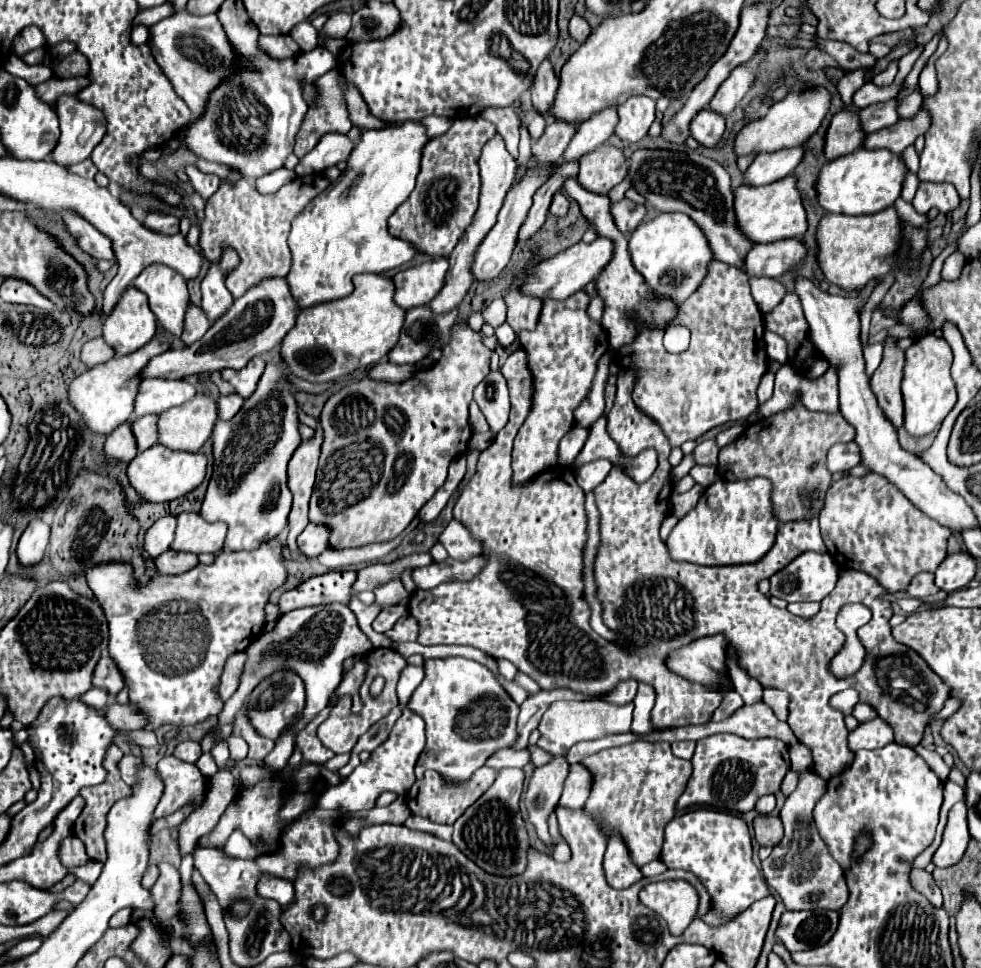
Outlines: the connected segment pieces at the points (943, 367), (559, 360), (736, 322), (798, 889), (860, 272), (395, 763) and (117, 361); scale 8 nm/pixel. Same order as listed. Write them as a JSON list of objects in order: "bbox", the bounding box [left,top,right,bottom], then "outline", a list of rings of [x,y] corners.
[{"bbox":[902,334,956,438],"outline":[[[928,334],[916,340],[906,350],[902,396],[904,396],[904,428],[910,436],[920,438],[930,434],[936,426],[942,424],[946,414],[956,404],[956,388],[950,376],[950,366],[952,366],[952,348],[942,336]]]},{"bbox":[514,290,608,482],"outline":[[[582,290],[562,302],[544,300],[538,328],[534,332],[518,334],[522,348],[528,352],[528,364],[534,374],[536,392],[530,416],[514,438],[514,482],[528,480],[538,472],[558,464],[558,442],[574,426],[572,412],[590,390],[598,358],[608,352],[606,332],[600,328],[600,324],[594,324],[586,316],[588,302],[590,298]]]},{"bbox":[616,260,768,446],"outline":[[[712,260],[708,264],[706,276],[698,290],[680,304],[676,306],[676,316],[668,326],[686,326],[692,332],[692,342],[690,348],[682,354],[670,354],[662,346],[662,336],[666,328],[654,328],[646,326],[638,332],[638,336],[624,348],[618,350],[618,362],[616,366],[620,370],[636,370],[638,380],[632,390],[632,398],[636,406],[650,416],[654,422],[660,424],[664,430],[666,438],[670,440],[672,446],[680,446],[686,440],[696,440],[698,436],[706,434],[708,430],[728,424],[728,422],[744,422],[748,416],[754,414],[758,408],[758,384],[762,376],[768,372],[768,354],[762,342],[762,332],[764,324],[760,320],[760,308],[756,306],[750,286],[748,286],[748,276],[734,266],[722,264],[718,260]]]},{"bbox":[762,744,848,910],"outline":[[[804,744],[790,746],[790,760],[792,768],[802,772],[802,776],[798,788],[786,798],[784,808],[780,812],[780,818],[784,822],[784,838],[780,840],[778,846],[774,846],[772,854],[762,862],[762,872],[766,876],[768,886],[772,886],[780,894],[786,910],[814,910],[814,908],[840,910],[842,904],[846,904],[848,900],[844,872],[838,866],[838,862],[828,854],[812,820],[814,804],[826,790],[826,782],[814,772],[806,770],[812,764],[812,756]]]},{"bbox":[816,208,900,290],"outline":[[[886,208],[878,214],[868,216],[826,214],[816,230],[816,262],[828,282],[844,290],[860,290],[866,286],[868,280],[884,278],[884,274],[890,270],[894,252],[898,250],[898,238],[900,220],[894,208]]]},{"bbox":[318,708,426,812],"outline":[[[404,708],[402,716],[396,720],[388,740],[380,744],[372,754],[370,760],[360,764],[342,784],[326,788],[322,794],[318,806],[326,810],[344,810],[344,812],[358,812],[358,810],[368,810],[374,806],[376,798],[382,792],[394,792],[398,796],[404,796],[410,786],[414,784],[414,764],[420,756],[420,752],[426,746],[426,734],[424,734],[424,720],[414,714],[412,710]]]},{"bbox":[68,338,168,436],"outline":[[[152,338],[142,350],[134,352],[132,356],[114,356],[112,360],[108,360],[100,366],[94,366],[94,368],[86,370],[84,374],[80,374],[78,378],[72,380],[72,384],[68,386],[68,402],[82,416],[86,428],[92,434],[108,436],[120,424],[130,420],[134,390],[140,384],[138,372],[146,366],[146,362],[152,356],[162,354],[164,350],[168,350],[168,340],[166,338]]]}]

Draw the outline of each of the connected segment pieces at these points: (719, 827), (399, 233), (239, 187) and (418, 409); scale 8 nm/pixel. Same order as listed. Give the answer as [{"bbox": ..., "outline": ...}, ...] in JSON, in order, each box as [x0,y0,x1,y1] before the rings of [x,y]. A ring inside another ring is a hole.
[{"bbox":[660,808,770,926],"outline":[[[700,808],[698,812],[676,814],[666,824],[660,860],[666,868],[692,872],[702,882],[710,894],[710,910],[704,916],[704,922],[710,926],[728,924],[750,904],[770,894],[752,862],[752,844],[746,822],[728,812]]]},{"bbox":[388,118,494,256],"outline":[[[456,118],[446,134],[430,138],[422,150],[418,184],[408,200],[402,202],[398,210],[388,218],[388,232],[396,238],[412,242],[420,252],[430,256],[450,256],[478,208],[478,156],[482,146],[494,134],[494,124],[482,118]]]},{"bbox":[200,174,328,298],"outline":[[[324,174],[296,176],[292,182],[284,184],[274,194],[260,194],[252,180],[240,178],[236,182],[222,182],[220,188],[206,202],[206,218],[200,228],[200,244],[204,248],[206,258],[218,258],[222,246],[232,244],[240,256],[240,266],[228,274],[228,290],[234,298],[240,298],[250,286],[258,284],[258,280],[266,276],[286,276],[290,272],[292,256],[288,248],[290,222],[294,216],[302,212],[318,194],[322,194],[328,186],[328,178]]]},{"bbox":[310,322,490,548],"outline":[[[458,322],[452,326],[450,330],[450,340],[444,344],[442,348],[442,356],[440,360],[432,366],[426,368],[422,372],[416,372],[412,378],[400,382],[400,384],[386,384],[386,382],[376,382],[370,378],[362,378],[360,384],[348,384],[342,390],[338,390],[324,406],[322,410],[322,428],[324,428],[324,444],[322,444],[322,454],[320,454],[320,464],[318,464],[318,472],[316,472],[316,484],[312,490],[312,498],[310,498],[310,522],[316,524],[330,524],[332,534],[330,534],[330,546],[332,548],[358,548],[364,544],[372,544],[372,542],[386,542],[392,540],[394,536],[398,536],[416,516],[416,512],[432,498],[432,494],[444,484],[446,474],[448,474],[448,466],[454,460],[454,456],[462,454],[464,450],[468,450],[468,442],[472,436],[472,428],[468,424],[468,404],[472,402],[472,390],[486,378],[486,374],[490,372],[490,350],[484,346],[482,336],[478,332],[474,332],[468,322]]]}]

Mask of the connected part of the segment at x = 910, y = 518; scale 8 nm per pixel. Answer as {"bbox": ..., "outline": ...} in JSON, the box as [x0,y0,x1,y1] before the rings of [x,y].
{"bbox":[818,474,952,594],"outline":[[[866,474],[862,478],[840,478],[838,482],[834,482],[826,492],[818,520],[822,540],[828,546],[830,556],[834,556],[834,562],[842,568],[856,568],[874,576],[892,594],[906,590],[906,584],[912,580],[914,574],[934,572],[946,558],[946,542],[952,534],[948,528],[934,528],[934,520],[928,520],[924,512],[918,512],[918,508],[914,508],[910,500],[906,500],[906,496],[902,496],[898,488],[894,488],[894,484],[878,474]]]}

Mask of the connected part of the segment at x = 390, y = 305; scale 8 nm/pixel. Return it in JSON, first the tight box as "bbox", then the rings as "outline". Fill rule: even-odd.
{"bbox":[278,274,404,384],"outline":[[[380,274],[354,276],[354,292],[334,302],[314,304],[298,314],[296,326],[282,338],[278,354],[286,368],[308,382],[320,384],[348,374],[342,364],[348,356],[358,358],[360,368],[380,362],[398,342],[404,310],[392,300],[394,286],[390,278]],[[308,350],[308,352],[306,352]]]}

